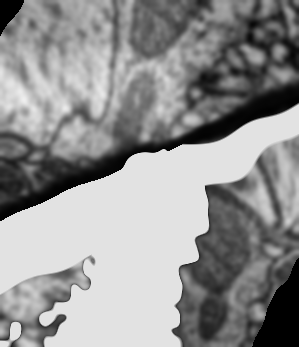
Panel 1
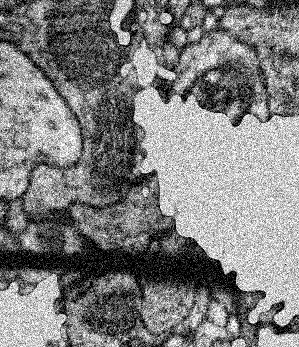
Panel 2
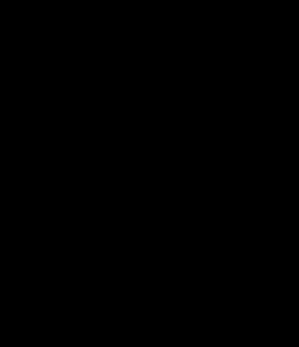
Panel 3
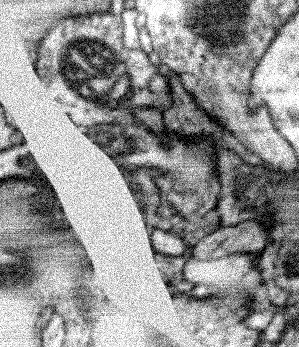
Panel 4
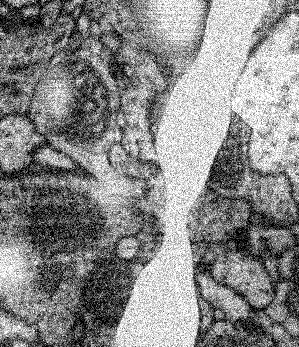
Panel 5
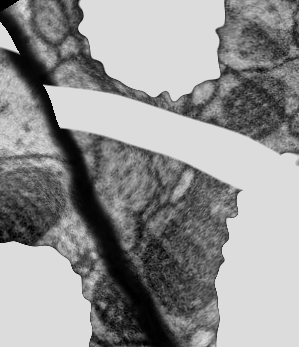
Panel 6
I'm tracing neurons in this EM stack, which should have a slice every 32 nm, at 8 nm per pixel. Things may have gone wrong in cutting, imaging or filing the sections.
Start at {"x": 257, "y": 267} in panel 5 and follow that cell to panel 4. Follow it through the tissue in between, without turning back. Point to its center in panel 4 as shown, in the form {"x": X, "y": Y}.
{"x": 219, "y": 244}

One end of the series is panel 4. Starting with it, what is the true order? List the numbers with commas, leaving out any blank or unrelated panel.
4, 1, 6, 2, 5

